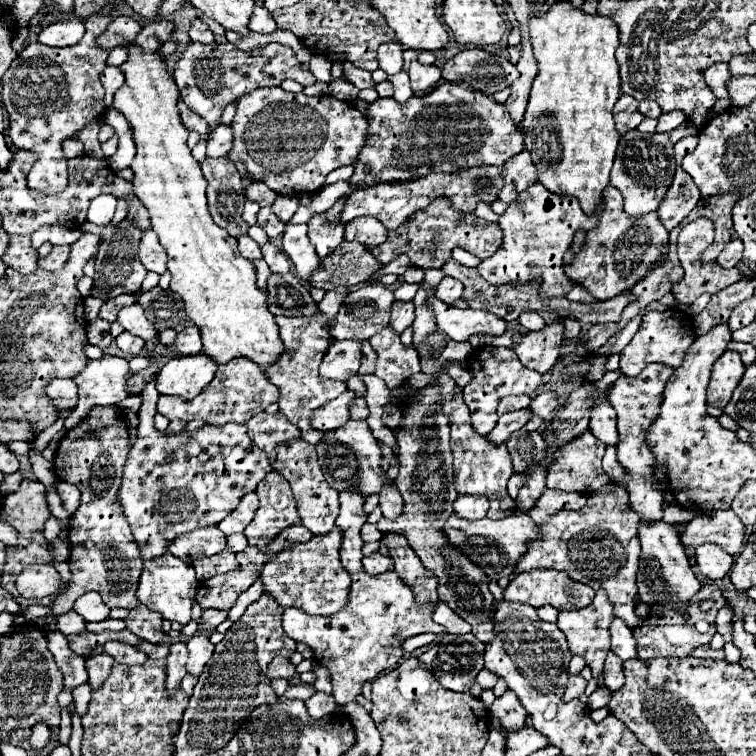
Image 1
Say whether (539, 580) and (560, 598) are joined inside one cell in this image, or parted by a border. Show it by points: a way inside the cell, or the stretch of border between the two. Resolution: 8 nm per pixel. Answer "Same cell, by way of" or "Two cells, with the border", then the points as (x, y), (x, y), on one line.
Same cell, by way of (551, 592)

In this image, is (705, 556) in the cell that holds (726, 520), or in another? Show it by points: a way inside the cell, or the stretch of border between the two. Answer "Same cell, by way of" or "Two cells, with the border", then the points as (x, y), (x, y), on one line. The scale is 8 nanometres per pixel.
Two cells, with the border (694, 551), (697, 546), (704, 543), (716, 543), (726, 553), (735, 556)

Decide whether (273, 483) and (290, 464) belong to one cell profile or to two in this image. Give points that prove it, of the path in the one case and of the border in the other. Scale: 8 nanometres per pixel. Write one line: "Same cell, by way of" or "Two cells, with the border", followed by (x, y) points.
Two cells, with the border (273, 470), (276, 470), (282, 477), (285, 477), (285, 480), (290, 484), (301, 524)

